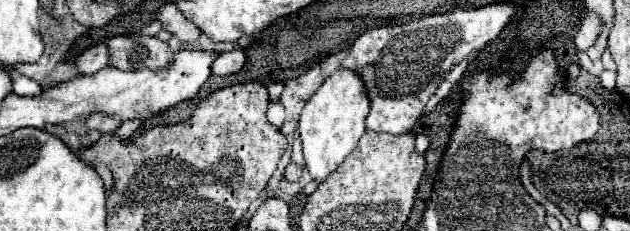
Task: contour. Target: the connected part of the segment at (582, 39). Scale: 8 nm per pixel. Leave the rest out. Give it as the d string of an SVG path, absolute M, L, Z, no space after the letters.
M591 16L589 20L583 20L581 26L579 26L579 30L573 36L575 50L577 52L585 52L595 42L597 34L599 34L599 20L595 16Z

